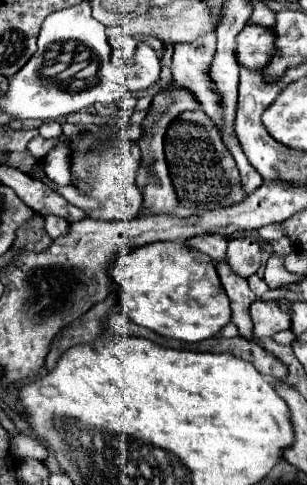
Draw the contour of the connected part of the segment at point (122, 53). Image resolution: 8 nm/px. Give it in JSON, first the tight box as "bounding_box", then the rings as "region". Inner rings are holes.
{"bounding_box":[106,27,138,63],"region":[[[108,27],[106,37],[112,47],[112,63],[126,63],[134,57],[138,41],[132,35],[126,35],[120,27]]]}

